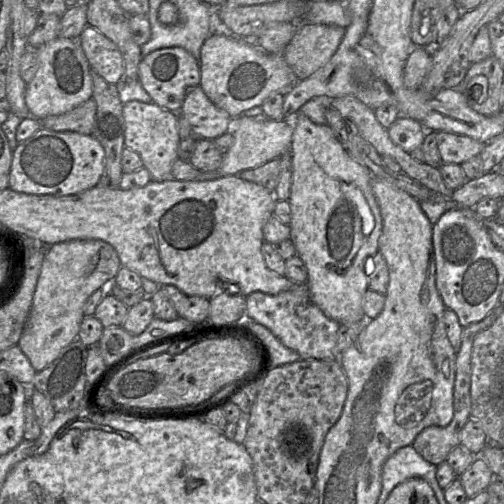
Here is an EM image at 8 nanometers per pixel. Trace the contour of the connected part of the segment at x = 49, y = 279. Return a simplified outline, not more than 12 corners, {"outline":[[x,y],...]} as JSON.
{"outline":[[102,240],[48,247],[17,346],[39,372],[121,268]]}

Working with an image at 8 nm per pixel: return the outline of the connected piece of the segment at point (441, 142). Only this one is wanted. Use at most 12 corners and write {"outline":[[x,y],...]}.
{"outline":[[437,132],[441,163],[462,164],[479,156],[484,143]]}

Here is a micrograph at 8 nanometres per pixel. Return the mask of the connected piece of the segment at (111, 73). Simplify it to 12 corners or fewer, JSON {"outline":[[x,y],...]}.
{"outline":[[87,25],[78,38],[89,66],[106,82],[124,78],[118,47]]}

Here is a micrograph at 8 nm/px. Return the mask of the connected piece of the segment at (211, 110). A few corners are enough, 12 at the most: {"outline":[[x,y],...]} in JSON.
{"outline":[[199,86],[177,114],[197,138],[215,140],[233,127]]}

